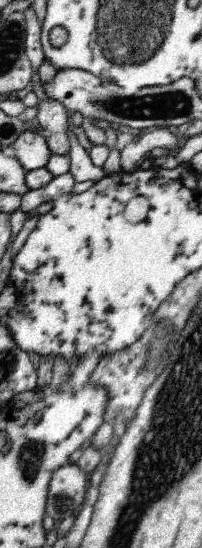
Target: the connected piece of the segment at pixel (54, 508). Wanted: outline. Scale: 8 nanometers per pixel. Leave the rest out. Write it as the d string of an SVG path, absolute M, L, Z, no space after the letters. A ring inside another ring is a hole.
M67 462L53 471L46 502L45 516L48 523L76 516L84 503L87 487L87 472L77 463Z

